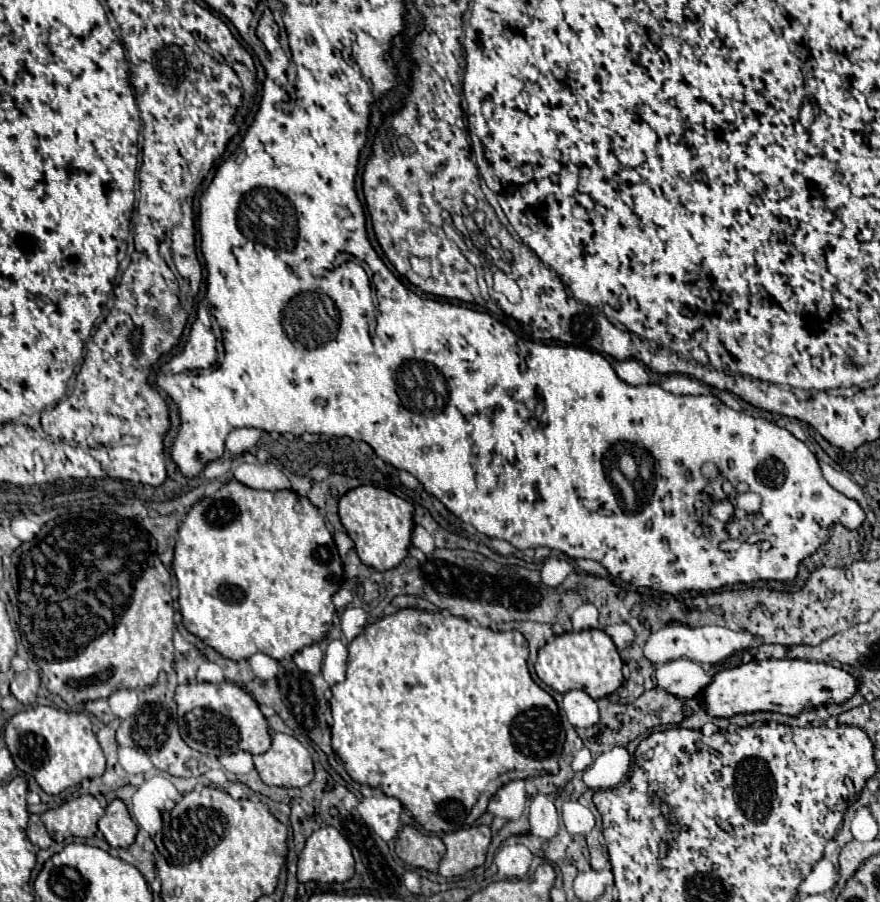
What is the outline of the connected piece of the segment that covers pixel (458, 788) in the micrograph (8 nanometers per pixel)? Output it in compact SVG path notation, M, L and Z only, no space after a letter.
M399 609L393 615L381 617L373 623L369 623L361 635L357 635L349 645L349 663L347 663L347 677L343 683L337 683L331 687L331 713L333 713L333 725L331 725L331 745L335 753L341 757L345 771L349 777L357 783L365 783L369 787L381 789L385 795L393 795L399 799L413 815L413 819L431 833L449 833L459 831L463 827L473 825L487 809L489 799L497 793L501 785L505 785L511 779L527 779L535 775L555 775L559 771L557 759L563 749L565 731L561 725L559 709L555 699L543 691L529 675L527 669L527 641L521 633L509 631L491 631L481 625L475 625L463 617L455 617L451 613L433 613L423 609Z

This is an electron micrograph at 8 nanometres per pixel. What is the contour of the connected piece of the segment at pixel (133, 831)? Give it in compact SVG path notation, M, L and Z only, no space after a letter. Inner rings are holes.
M113 799L107 805L105 815L99 819L99 829L111 847L129 847L139 831L121 799Z

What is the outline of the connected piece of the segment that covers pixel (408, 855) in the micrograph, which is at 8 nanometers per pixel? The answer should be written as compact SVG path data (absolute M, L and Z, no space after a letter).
M405 825L397 837L395 853L407 865L437 871L445 855L445 843L437 835L425 835L415 827Z

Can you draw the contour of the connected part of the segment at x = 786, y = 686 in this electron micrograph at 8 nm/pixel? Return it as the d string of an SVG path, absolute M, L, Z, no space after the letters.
M753 659L739 667L719 671L705 689L703 707L713 717L735 717L739 713L755 711L775 711L797 717L805 709L817 707L817 703L843 705L857 693L857 689L857 677L843 667L803 659Z

